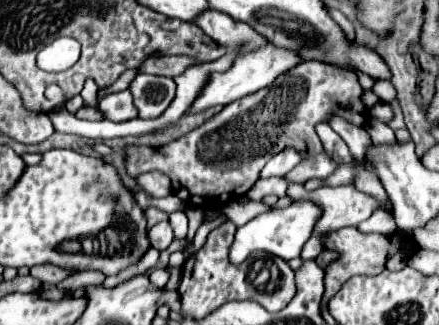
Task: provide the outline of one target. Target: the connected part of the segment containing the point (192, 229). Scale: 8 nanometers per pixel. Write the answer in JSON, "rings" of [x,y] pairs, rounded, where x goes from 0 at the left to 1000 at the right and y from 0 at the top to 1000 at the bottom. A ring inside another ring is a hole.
{"rings":[[[421,640],[421,658],[426,658],[426,671],[431,671],[431,714],[426,714],[426,732],[431,738],[440,738],[440,726],[444,726],[444,714],[449,714],[449,702],[462,689],[462,646],[458,640]]]}

